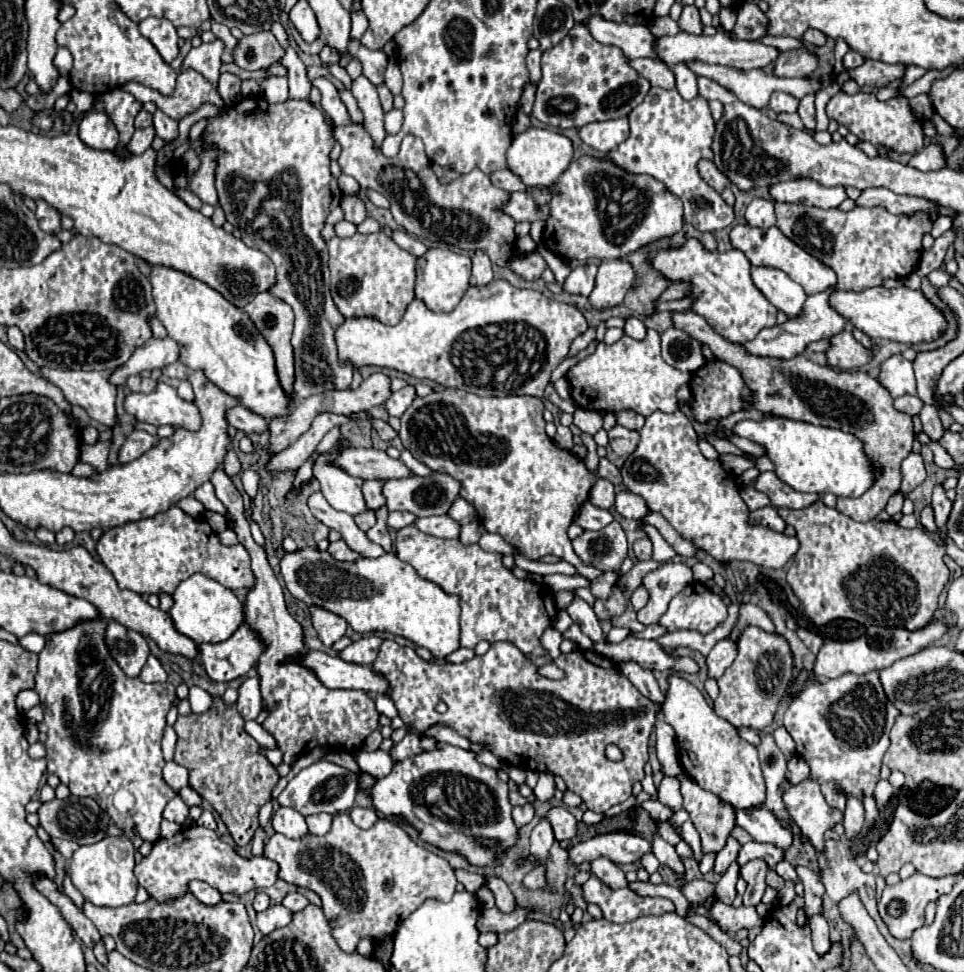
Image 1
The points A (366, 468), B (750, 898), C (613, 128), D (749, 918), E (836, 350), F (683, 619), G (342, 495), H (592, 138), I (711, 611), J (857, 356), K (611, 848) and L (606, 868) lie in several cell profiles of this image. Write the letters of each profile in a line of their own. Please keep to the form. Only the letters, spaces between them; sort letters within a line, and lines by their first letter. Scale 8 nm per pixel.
A
B
C H
D
E J
F I
G
K
L

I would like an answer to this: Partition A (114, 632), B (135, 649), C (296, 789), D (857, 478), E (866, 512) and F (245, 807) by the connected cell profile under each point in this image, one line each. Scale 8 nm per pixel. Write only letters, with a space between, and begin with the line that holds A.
A B
C
D
E
F

